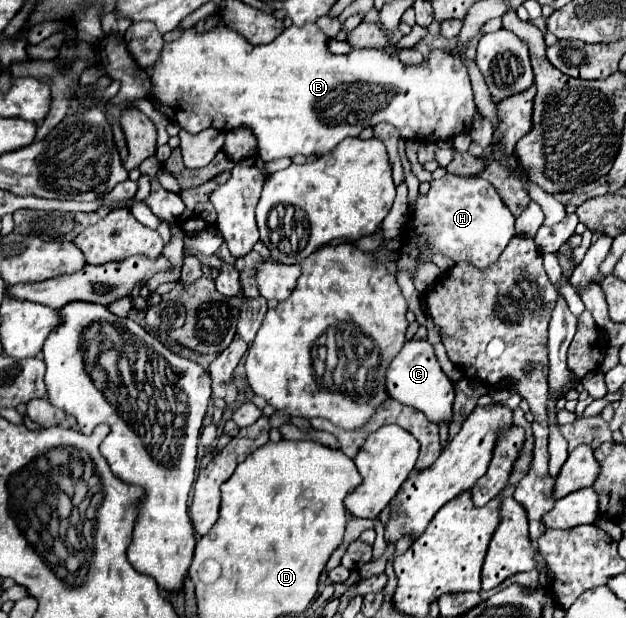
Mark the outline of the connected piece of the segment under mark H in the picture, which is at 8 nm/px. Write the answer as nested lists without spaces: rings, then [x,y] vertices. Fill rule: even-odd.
[[[445,174],[439,180],[431,180],[427,194],[419,194],[409,206],[409,216],[403,232],[403,246],[397,258],[397,270],[415,278],[417,266],[431,262],[431,254],[439,252],[453,262],[471,262],[477,268],[489,268],[495,264],[515,236],[515,216],[501,200],[495,186],[477,174],[457,176]],[[417,238],[425,238],[425,250],[415,246]]]

